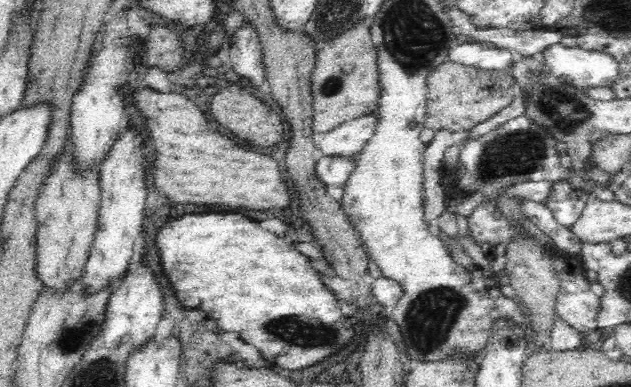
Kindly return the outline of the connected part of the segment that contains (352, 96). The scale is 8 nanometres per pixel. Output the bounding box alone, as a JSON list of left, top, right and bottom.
[311,17,381,133]

